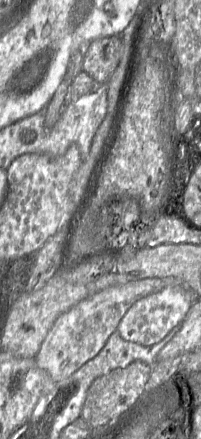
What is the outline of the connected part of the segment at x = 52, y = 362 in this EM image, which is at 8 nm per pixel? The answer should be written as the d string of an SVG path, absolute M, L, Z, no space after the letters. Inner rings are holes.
M147 278L106 288L82 300L55 321L34 357L37 366L45 370L57 384L67 381L102 350L124 315L138 300L167 286L184 285L176 278Z

